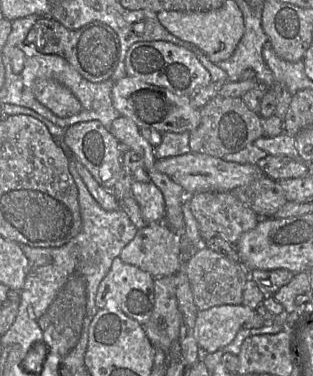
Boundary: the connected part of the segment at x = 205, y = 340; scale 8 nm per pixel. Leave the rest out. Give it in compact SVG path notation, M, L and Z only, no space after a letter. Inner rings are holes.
M242 304L220 305L207 310L198 311L194 326L194 333L198 346L208 353L221 350L231 343L238 331L242 328L242 325L252 319L255 314L257 314L255 310Z

